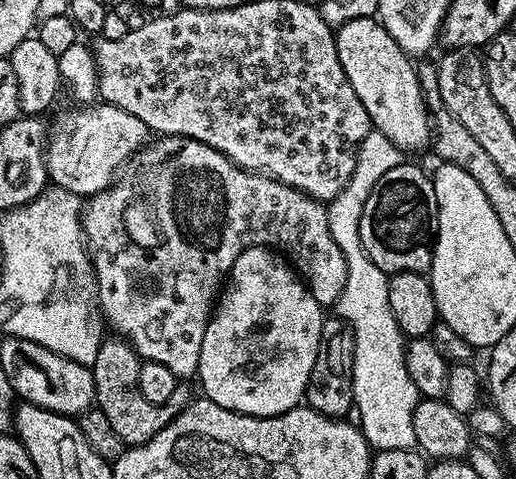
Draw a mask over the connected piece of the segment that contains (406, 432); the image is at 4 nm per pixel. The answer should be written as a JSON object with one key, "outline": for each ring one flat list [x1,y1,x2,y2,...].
{"outline":[[371,128,358,148,356,155,356,171,352,171,352,179,348,179,348,187,340,191,340,195,328,202,328,231,332,239,336,239,336,247,344,255,344,263,348,263,348,279,344,283,344,291,340,291,340,299,332,306,333,312,342,321,346,321,354,332,356,351,352,367,352,391,354,392,354,409,366,442,371,450,400,451,414,449,416,446,416,430,412,428,412,415,418,406,420,394,416,391,416,383,408,379,408,367,404,363,407,338,396,323,396,315,392,315,392,307,388,303,388,283,390,277,364,251,364,243,360,243,360,215,364,215,364,203,368,203,368,195,372,195,372,187,392,167,403,164,404,154,401,149,380,135,380,131]]}

